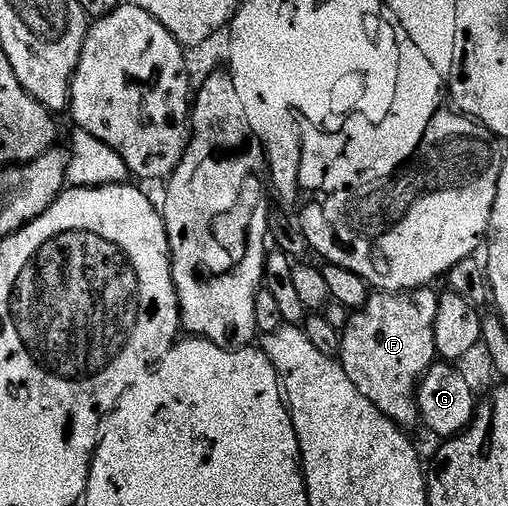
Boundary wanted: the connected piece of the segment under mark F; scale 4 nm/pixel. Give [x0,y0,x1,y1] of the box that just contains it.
[338,288,440,428]

